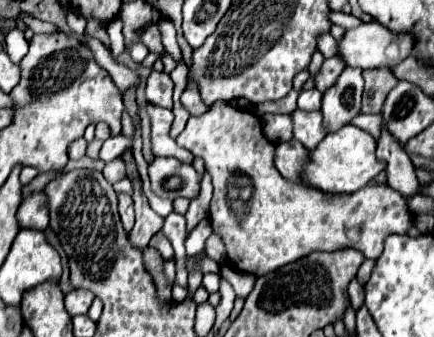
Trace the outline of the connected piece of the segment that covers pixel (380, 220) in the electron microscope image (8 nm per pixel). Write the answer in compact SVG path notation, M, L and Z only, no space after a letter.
M216 101L208 107L206 113L190 117L184 131L176 137L176 143L188 149L192 155L200 157L212 177L214 197L210 203L210 223L214 227L214 233L220 235L222 243L226 245L226 261L238 271L266 275L316 249L336 251L342 247L354 247L362 251L364 257L378 259L388 235L404 235L414 225L414 217L408 209L406 197L394 193L394 189L386 185L366 185L364 189L358 189L354 193L334 197L304 183L286 181L278 173L278 169L274 169L274 143L266 139L260 119L250 111L234 109L230 103Z

